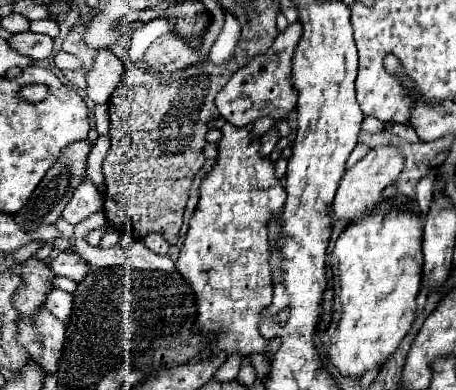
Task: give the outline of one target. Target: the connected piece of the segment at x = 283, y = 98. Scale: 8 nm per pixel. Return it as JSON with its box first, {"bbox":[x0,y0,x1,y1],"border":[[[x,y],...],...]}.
{"bbox":[215,22,303,126],"border":[[[299,22],[289,24],[287,30],[283,30],[275,44],[263,54],[253,58],[245,68],[241,68],[233,78],[227,82],[227,86],[217,94],[215,104],[219,114],[235,126],[247,126],[259,118],[273,118],[283,120],[289,116],[289,112],[295,108],[295,88],[291,82],[291,58],[295,52],[295,44],[299,42],[303,32],[303,26]]]}

